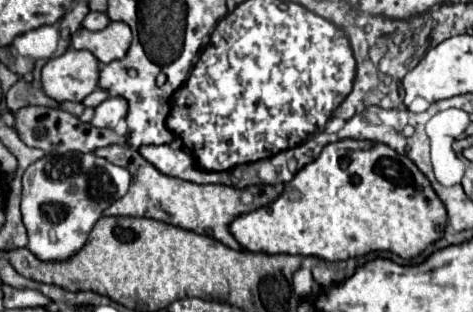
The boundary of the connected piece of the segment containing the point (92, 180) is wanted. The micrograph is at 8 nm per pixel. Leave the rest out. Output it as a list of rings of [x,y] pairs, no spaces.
[[[47,153],[23,173],[21,213],[29,235],[27,247],[41,261],[75,255],[87,241],[95,221],[113,201],[127,193],[129,183],[131,173],[127,173],[127,169],[103,161],[95,153]]]

